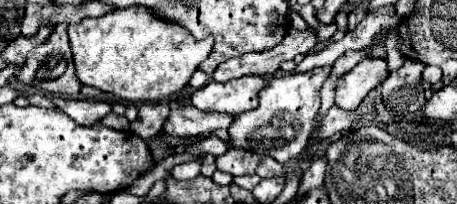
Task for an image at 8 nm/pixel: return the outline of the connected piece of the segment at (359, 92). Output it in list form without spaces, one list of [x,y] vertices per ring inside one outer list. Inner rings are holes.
[[[384,58],[362,60],[350,72],[340,76],[334,92],[334,106],[342,110],[356,110],[364,96],[384,82],[384,76],[388,76]]]

